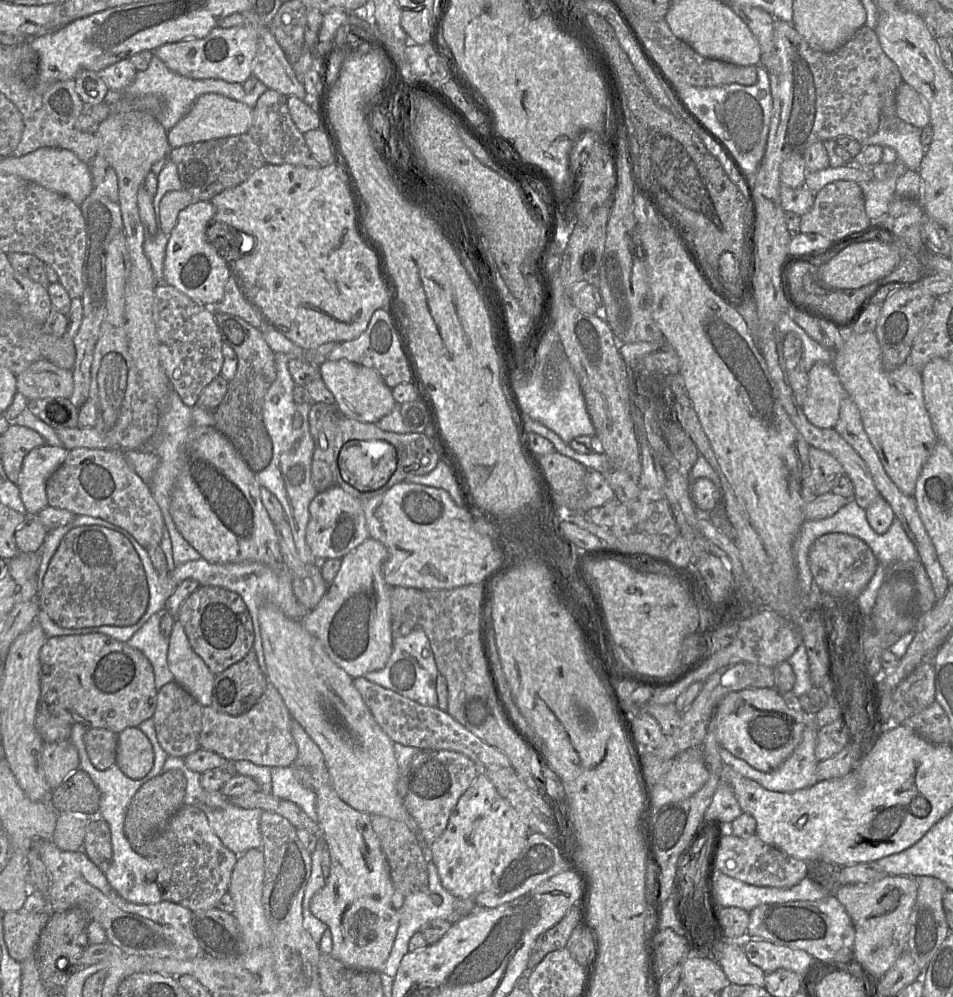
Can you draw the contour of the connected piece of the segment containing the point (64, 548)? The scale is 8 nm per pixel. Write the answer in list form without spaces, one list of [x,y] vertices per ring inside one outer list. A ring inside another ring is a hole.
[[[98,525],[74,527],[64,535],[49,562],[43,587],[38,595],[40,609],[58,626],[67,629],[132,626],[144,615],[148,602],[146,576],[133,546],[120,533]]]

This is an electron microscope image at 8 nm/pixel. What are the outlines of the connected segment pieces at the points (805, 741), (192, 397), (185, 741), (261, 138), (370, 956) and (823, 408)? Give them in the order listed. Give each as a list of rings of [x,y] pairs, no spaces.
[[[808,716],[807,725],[804,728],[800,744],[795,748],[792,754],[776,770],[772,772],[759,771],[750,766],[744,760],[735,757],[724,748],[720,748],[719,754],[724,764],[731,766],[742,776],[757,782],[763,788],[777,792],[793,792],[799,789],[813,786],[818,782],[816,776],[816,767],[818,761],[815,756],[817,733],[818,727],[814,720],[814,716]]]
[[[161,282],[155,289],[153,321],[158,339],[160,362],[171,387],[182,402],[194,407],[202,390],[221,373],[223,365],[222,340],[211,307],[199,304]]]
[[[165,684],[156,695],[157,705],[152,720],[157,740],[168,756],[184,758],[201,749],[199,736],[202,728],[203,707],[179,684]]]
[[[267,89],[258,99],[256,105],[253,108],[253,121],[252,121],[252,125],[249,128],[249,130],[247,131],[247,133],[250,134],[250,136],[253,138],[253,140],[255,141],[255,143],[259,146],[260,151],[263,155],[263,157],[265,158],[266,162],[269,164],[276,164],[276,165],[280,165],[280,164],[293,164],[293,165],[301,165],[301,166],[305,166],[305,167],[309,167],[309,168],[320,168],[324,165],[328,165],[328,164],[321,164],[317,158],[312,154],[312,152],[310,151],[310,149],[307,146],[307,143],[305,141],[304,138],[304,134],[302,134],[297,126],[295,125],[295,123],[293,122],[291,115],[289,113],[288,110],[288,106],[287,106],[287,97],[282,95],[281,93],[272,90],[272,89]]]
[[[291,720],[290,729],[298,748],[293,765],[310,771],[307,788],[316,793],[317,823],[330,855],[329,875],[324,887],[312,897],[310,910],[331,930],[333,949],[330,954],[334,958],[354,969],[382,973],[397,935],[399,915],[392,906],[396,889],[380,840],[372,827],[371,815],[352,808],[338,797],[317,744],[297,720]]]
[[[817,362],[808,372],[803,413],[819,428],[834,428],[846,390],[831,364]]]

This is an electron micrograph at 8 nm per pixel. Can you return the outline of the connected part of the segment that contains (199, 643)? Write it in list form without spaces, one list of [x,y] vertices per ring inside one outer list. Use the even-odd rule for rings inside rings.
[[[199,586],[183,602],[177,619],[184,628],[192,650],[214,675],[237,663],[252,650],[252,619],[242,598],[235,592],[220,587]]]

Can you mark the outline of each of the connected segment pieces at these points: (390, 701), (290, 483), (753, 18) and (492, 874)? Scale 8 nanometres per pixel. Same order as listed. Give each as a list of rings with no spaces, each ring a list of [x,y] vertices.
[[[364,676],[353,678],[353,685],[374,719],[388,735],[393,743],[411,746],[418,749],[452,750],[468,756],[476,765],[511,767],[509,757],[500,749],[486,743],[457,720],[447,711],[437,706],[425,706],[408,699],[397,692],[383,688],[367,680]]]
[[[275,353],[276,379],[267,390],[262,407],[263,424],[272,443],[272,456],[269,465],[255,473],[255,476],[259,485],[268,489],[280,502],[300,559],[304,563],[320,566],[320,561],[313,555],[306,542],[309,505],[318,494],[311,479],[314,450],[308,419],[311,406],[294,400],[293,389],[296,384],[289,373],[289,359],[284,353]]]
[[[747,5],[730,6],[732,10],[745,22],[755,36],[761,50],[761,63],[763,56],[770,53],[774,47],[774,17],[761,8]]]
[[[480,771],[474,782],[459,798],[445,831],[430,845],[431,862],[436,866],[441,884],[448,892],[459,899],[474,899],[479,893],[489,889],[518,857],[527,843],[530,832],[525,819],[499,794],[486,773]]]

